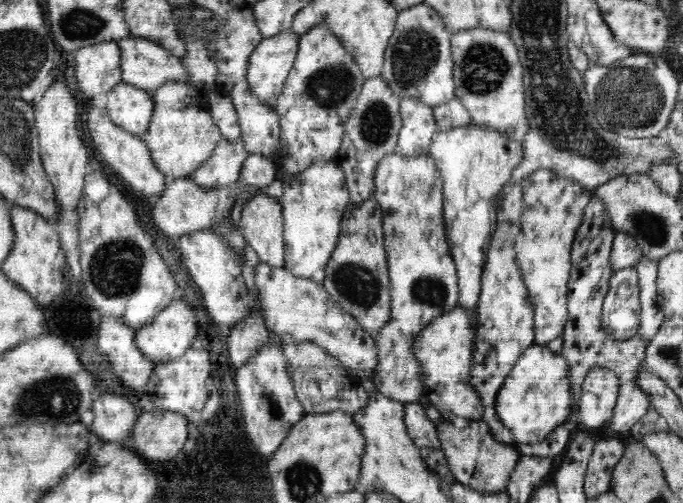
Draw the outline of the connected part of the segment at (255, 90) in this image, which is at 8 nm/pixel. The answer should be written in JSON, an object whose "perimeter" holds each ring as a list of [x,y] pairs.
{"perimeter":[[[288,28],[282,30],[276,36],[263,39],[252,51],[247,66],[247,81],[251,93],[255,94],[260,102],[268,106],[275,106],[276,98],[293,67],[299,49],[299,40],[298,34],[294,34],[291,28]]]}

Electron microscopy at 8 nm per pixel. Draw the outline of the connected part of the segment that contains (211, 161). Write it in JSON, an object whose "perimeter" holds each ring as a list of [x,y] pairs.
{"perimeter":[[[223,138],[212,156],[191,174],[191,179],[206,190],[234,185],[240,176],[245,158],[248,158],[242,139],[230,142]]]}

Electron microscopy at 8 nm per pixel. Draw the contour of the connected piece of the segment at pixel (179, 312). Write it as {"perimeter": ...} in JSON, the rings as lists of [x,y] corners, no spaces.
{"perimeter":[[[177,296],[165,310],[155,316],[154,322],[143,325],[135,331],[135,345],[146,358],[151,359],[154,365],[170,362],[182,356],[192,346],[198,332],[196,322],[193,308]]]}

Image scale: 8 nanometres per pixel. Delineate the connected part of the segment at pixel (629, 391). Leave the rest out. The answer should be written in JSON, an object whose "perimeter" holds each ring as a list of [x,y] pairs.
{"perimeter":[[[636,378],[622,380],[612,418],[602,434],[607,436],[611,432],[628,432],[631,426],[647,413],[650,406],[651,400],[641,387],[636,385]]]}

